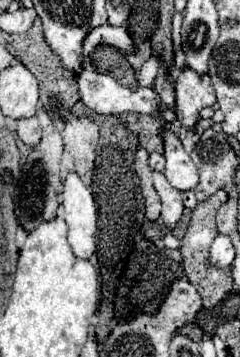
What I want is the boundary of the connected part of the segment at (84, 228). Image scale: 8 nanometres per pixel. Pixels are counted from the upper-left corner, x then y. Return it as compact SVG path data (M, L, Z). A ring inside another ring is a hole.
M69 174L63 184L63 218L69 226L69 244L77 258L89 260L96 252L97 206L89 188L77 174Z

